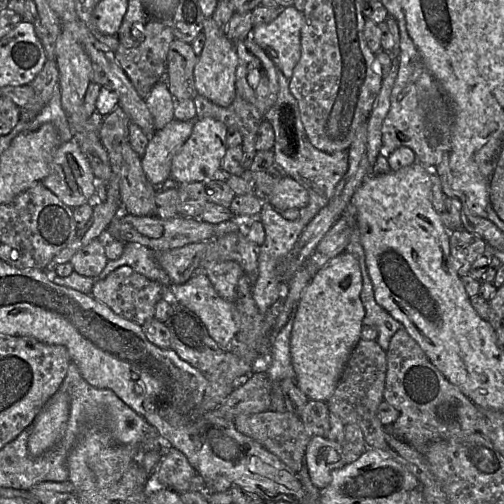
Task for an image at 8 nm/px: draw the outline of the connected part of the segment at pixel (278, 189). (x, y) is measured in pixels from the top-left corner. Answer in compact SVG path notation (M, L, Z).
M288 175L283 176L265 197L277 211L301 209L309 201L307 190Z

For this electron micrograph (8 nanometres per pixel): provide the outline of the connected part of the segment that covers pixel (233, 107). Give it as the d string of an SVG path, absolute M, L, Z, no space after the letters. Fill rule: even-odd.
M199 94L193 101L197 118L213 118L227 127L238 129L242 135L242 167L247 171L256 155L256 135L260 124L264 120L264 115L254 105L238 95L227 107L214 104Z

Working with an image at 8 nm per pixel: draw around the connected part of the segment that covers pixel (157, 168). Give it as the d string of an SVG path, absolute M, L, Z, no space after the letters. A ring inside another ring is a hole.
M173 119L150 136L141 165L147 179L155 187L170 178L172 159L191 135L193 125L194 121Z

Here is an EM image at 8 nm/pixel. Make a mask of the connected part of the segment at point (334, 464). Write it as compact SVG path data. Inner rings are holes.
M322 436L310 439L304 455L310 479L320 491L331 482L331 474L347 464L343 447Z

